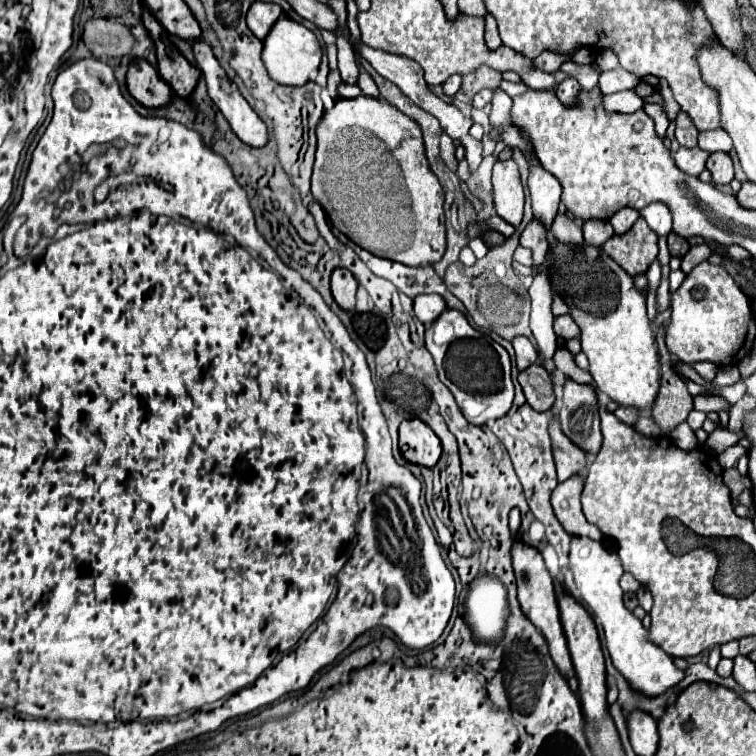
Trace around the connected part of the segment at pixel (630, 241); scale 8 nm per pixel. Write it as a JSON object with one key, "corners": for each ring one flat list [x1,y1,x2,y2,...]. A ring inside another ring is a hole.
{"corners":[[639,218,629,232,611,236,603,244,603,252,621,264,625,272,639,276,645,274,657,258,657,236,653,236,653,230,649,230,647,222]]}

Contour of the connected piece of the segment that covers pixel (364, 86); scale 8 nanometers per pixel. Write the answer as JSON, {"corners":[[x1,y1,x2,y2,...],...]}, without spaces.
{"corners":[[355,54,356,62,359,66,360,74,359,74,359,82,357,82,357,86,361,88,361,92,365,94,365,96,371,96,371,98,379,98,379,92,377,92,377,86,375,86,375,82,373,82,373,78,365,72,364,68,361,66,361,57,359,54]]}

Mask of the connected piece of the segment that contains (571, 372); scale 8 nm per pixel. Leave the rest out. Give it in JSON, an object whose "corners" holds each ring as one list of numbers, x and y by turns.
{"corners":[[559,348,559,350,555,352,553,360,555,360,555,366,557,366,567,378,571,378,571,380,575,380,575,382,579,382,579,384,591,384,591,386,593,386,591,374,585,372,585,370,581,370,581,368,577,368,577,364,575,364,575,360,573,360,573,356,571,356,571,352,569,352,567,348]]}

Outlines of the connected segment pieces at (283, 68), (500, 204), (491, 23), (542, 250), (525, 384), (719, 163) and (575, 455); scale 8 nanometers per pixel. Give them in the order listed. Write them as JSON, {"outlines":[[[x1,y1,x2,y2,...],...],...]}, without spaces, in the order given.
{"outlines":[[[281,16,275,22,275,26,269,32,269,38,265,38,263,42,263,62,267,66,267,72,277,84,285,86,303,86,305,82,313,80,319,70,321,56,323,52,315,34,287,16]],[[497,160,493,166,493,204,497,216,519,226,523,218,525,192,519,180,519,170,513,160]],[[487,14,485,42,487,42,487,48,491,48,491,50,497,50,501,46,501,38,499,38,499,32,497,32,497,22,495,22,495,18,491,14]],[[533,218,527,224,527,228,521,232,521,246,533,250,535,264,541,264,545,260,549,242,547,242,547,230,545,230,545,226,541,226,539,218]],[[533,364,527,370,519,372,519,384,523,394,533,410,549,410,555,402,553,382,549,372,541,364]],[[725,152,711,154,707,158,707,170,713,176,713,184,729,184,733,180,733,162]],[[553,420,549,434,553,440,553,456,555,456,555,464,557,464,559,482,565,482,567,478,571,478,575,474,583,474,587,468,587,454,581,448,573,446,573,442,569,442,569,438,565,438,565,434,559,428,559,420]]]}

